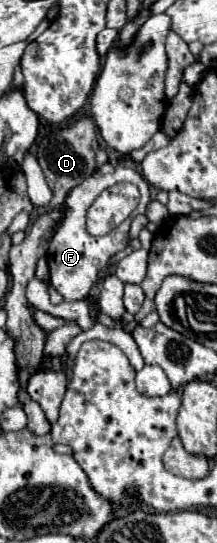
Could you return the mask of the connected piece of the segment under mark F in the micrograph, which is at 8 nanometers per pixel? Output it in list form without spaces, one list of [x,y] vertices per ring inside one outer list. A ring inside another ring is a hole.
[[[114,163],[102,165],[102,167],[100,167],[94,175],[90,175],[82,185],[74,187],[74,189],[68,193],[68,197],[66,197],[66,201],[64,201],[64,205],[66,205],[68,209],[66,209],[66,213],[64,213],[64,219],[62,219],[60,227],[56,229],[56,233],[54,233],[52,241],[50,241],[50,247],[48,247],[48,253],[46,253],[46,259],[48,259],[48,265],[50,265],[50,281],[54,283],[56,291],[58,291],[66,301],[80,301],[80,299],[86,299],[86,297],[90,295],[90,289],[92,289],[92,285],[96,283],[100,269],[106,267],[108,259],[110,259],[114,253],[126,249],[128,239],[130,239],[130,237],[128,237],[130,223],[132,223],[132,219],[134,219],[136,215],[140,215],[140,213],[146,211],[148,201],[150,201],[150,189],[148,189],[146,179],[144,179],[134,167],[118,165],[118,163],[116,163],[116,165],[114,165]],[[120,181],[134,183],[134,185],[140,189],[142,199],[140,199],[136,211],[132,213],[132,217],[128,217],[128,221],[126,221],[120,229],[116,229],[116,231],[112,231],[112,233],[104,235],[104,237],[92,237],[92,235],[86,231],[86,213],[88,213],[88,207],[96,201],[96,197],[100,195],[100,191],[104,191],[104,189],[108,189],[108,187],[120,183]]]

